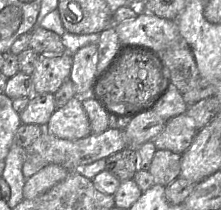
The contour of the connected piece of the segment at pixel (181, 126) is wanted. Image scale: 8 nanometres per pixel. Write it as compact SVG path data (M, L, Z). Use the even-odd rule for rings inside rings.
M187 113L167 121L162 132L153 140L157 149L183 154L193 143L197 128Z

